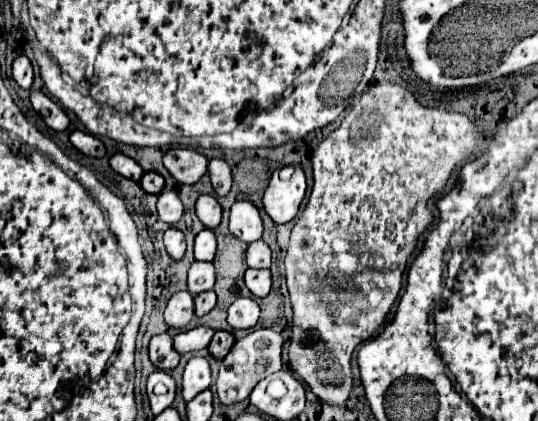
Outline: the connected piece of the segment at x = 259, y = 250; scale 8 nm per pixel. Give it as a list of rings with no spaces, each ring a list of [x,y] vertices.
[[[255,240],[253,244],[249,244],[245,258],[247,258],[249,268],[269,268],[271,266],[271,250],[263,240]]]

